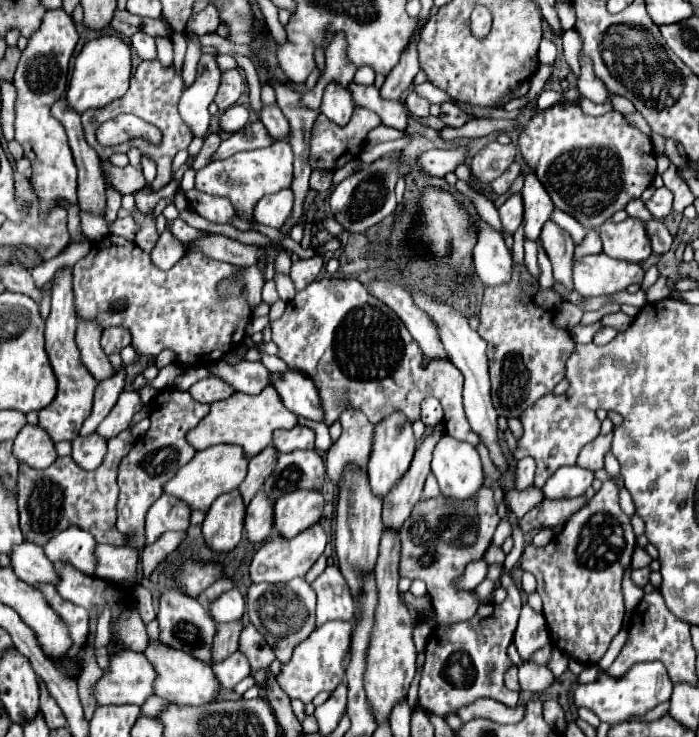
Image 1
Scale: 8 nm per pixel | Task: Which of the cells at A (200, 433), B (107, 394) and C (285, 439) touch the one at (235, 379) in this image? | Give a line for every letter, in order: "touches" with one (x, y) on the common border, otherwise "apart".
A: touches (252, 394)
B: apart
C: apart

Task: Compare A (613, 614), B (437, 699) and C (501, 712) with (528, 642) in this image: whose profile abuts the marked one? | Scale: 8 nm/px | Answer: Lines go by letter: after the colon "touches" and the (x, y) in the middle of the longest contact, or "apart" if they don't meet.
A: touches (547, 628)
B: touches (516, 623)
C: apart

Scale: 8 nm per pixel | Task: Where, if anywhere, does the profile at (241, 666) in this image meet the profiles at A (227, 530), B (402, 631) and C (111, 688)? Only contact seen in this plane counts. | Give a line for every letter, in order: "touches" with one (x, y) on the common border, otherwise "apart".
A: apart
B: apart
C: apart

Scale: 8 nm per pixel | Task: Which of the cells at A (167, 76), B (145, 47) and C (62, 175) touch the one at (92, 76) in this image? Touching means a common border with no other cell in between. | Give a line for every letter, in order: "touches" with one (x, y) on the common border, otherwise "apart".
A: touches (112, 100)
B: touches (129, 45)
C: touches (67, 86)

